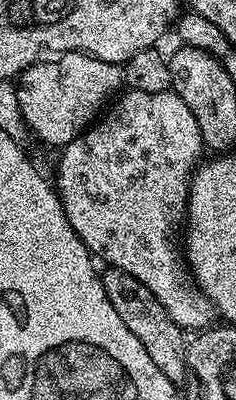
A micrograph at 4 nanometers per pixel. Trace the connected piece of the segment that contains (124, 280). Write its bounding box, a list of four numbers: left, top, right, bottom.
[101,266,187,384]

